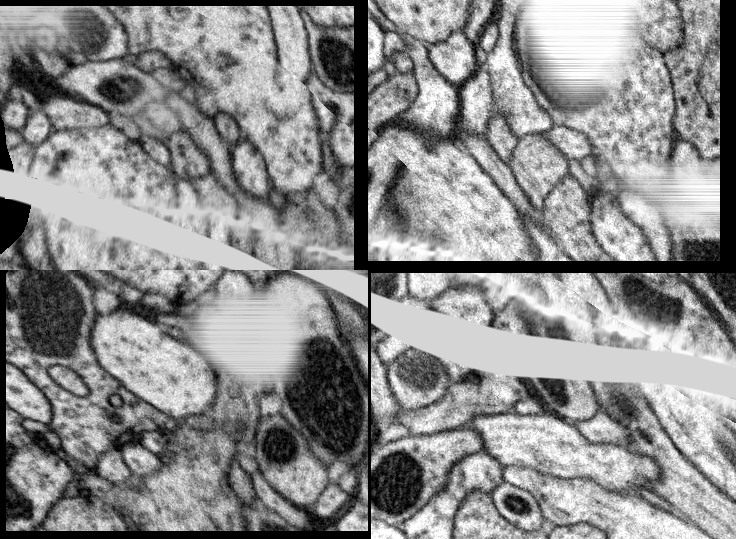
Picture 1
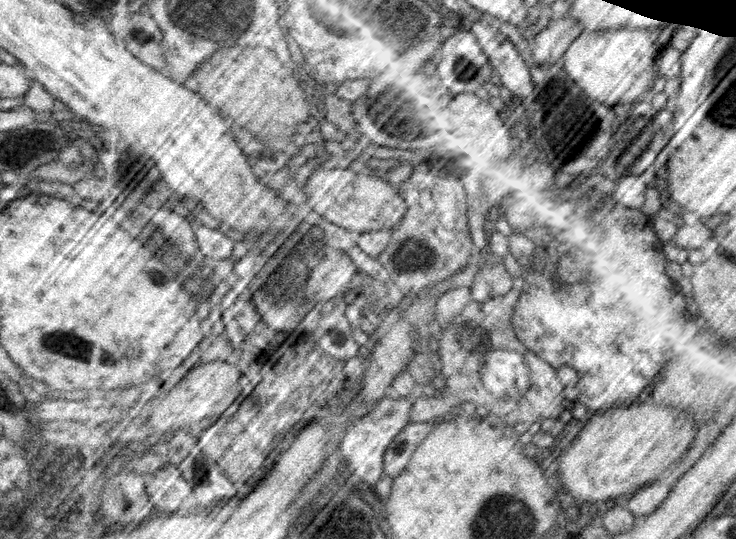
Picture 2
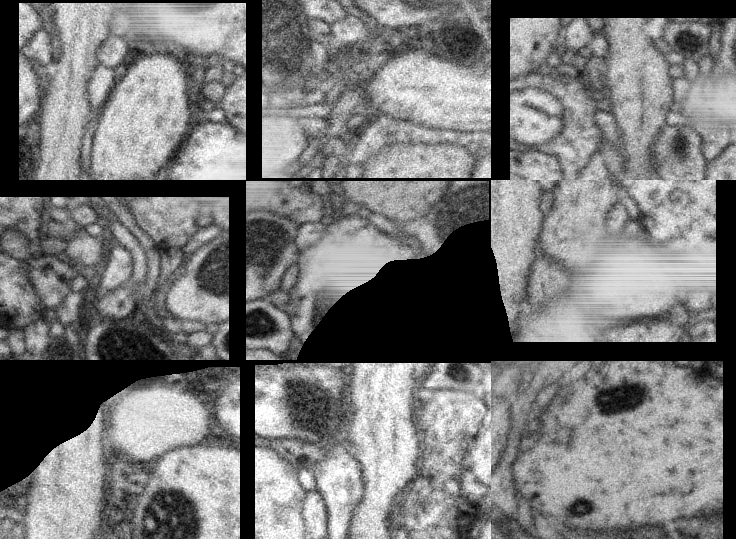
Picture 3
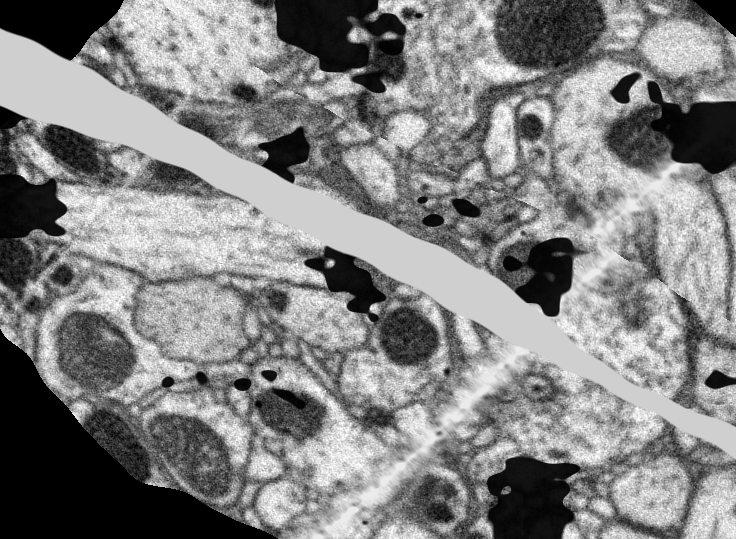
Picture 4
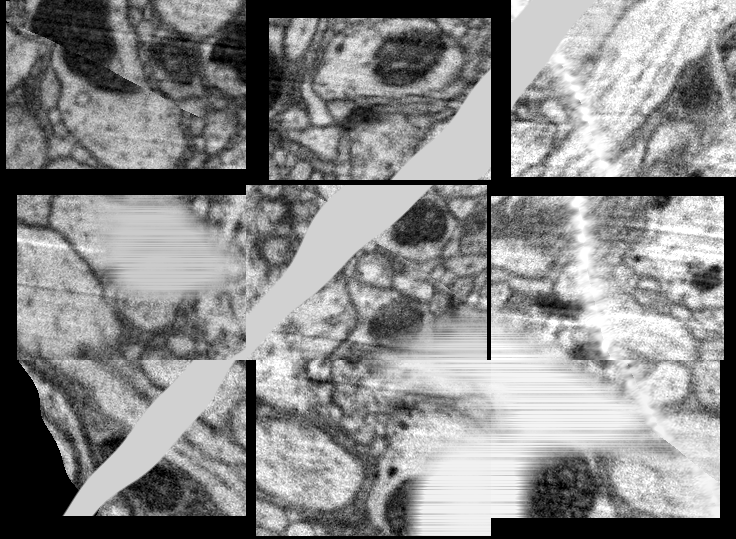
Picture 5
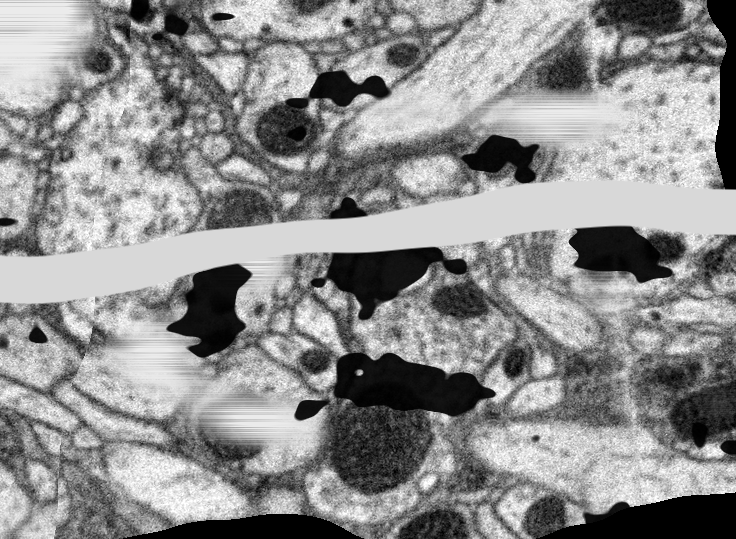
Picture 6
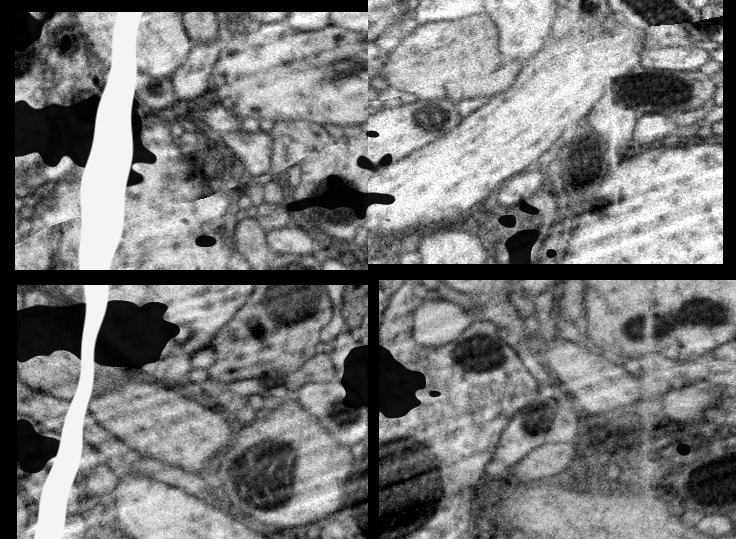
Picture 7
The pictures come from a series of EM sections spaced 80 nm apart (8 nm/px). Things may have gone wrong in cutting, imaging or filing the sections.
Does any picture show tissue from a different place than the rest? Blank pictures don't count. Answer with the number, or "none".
1

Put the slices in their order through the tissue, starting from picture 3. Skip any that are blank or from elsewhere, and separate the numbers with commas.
3, 2, 5, 4, 6, 7

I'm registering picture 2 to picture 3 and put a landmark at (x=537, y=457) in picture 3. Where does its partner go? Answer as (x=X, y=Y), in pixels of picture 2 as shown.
(x=171, y=348)

